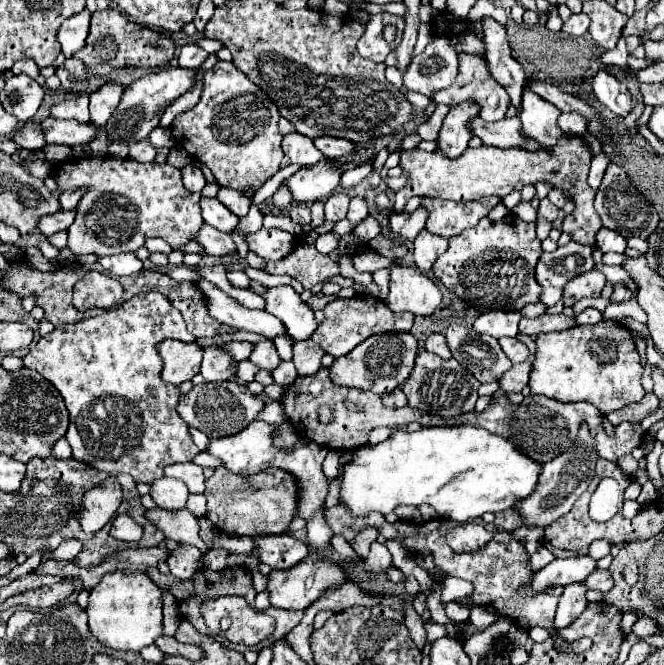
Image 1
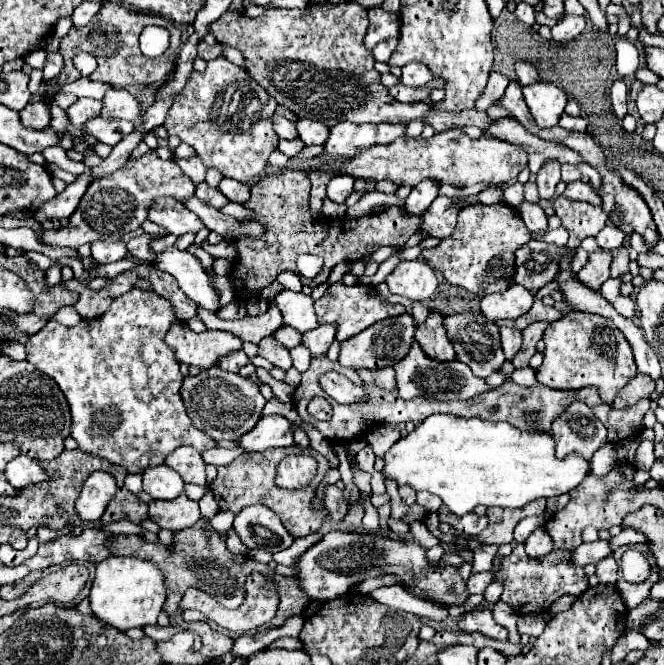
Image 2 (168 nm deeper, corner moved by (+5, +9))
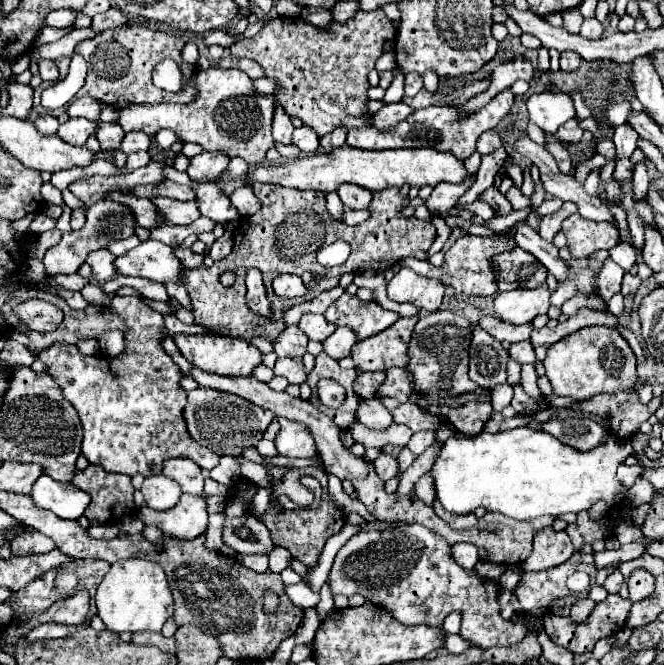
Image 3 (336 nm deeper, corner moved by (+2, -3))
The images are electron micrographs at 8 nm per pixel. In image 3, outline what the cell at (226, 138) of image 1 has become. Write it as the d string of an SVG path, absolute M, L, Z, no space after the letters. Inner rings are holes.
M209 66L195 76L193 84L199 90L193 104L141 104L123 108L119 118L121 128L125 132L141 130L149 136L157 134L161 128L169 128L183 142L201 144L207 152L217 150L227 154L229 158L239 156L251 168L257 166L265 158L265 152L275 146L275 140L271 136L275 98L257 94L257 90L253 88L253 80L237 68L223 70L217 66Z

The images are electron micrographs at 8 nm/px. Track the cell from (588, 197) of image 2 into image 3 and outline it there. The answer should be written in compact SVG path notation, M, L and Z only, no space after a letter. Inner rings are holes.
M626 272L622 280L621 293L623 295L636 293L642 283L642 280L636 276Z

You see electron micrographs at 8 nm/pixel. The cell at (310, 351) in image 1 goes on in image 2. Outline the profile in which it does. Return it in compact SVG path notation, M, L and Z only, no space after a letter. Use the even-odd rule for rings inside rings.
M330 324L318 326L318 328L302 334L302 344L310 350L312 356L322 356L322 354L326 354L330 344L334 342L334 334L336 334L334 326L330 326Z

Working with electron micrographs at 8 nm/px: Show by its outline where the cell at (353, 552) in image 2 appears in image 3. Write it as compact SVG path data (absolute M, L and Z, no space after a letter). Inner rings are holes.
M409 524L409 526L397 526L393 530L361 530L355 534L335 556L331 574L331 592L333 594L361 594L365 600L373 602L375 606L385 608L395 620L407 626L415 624L427 624L427 626L441 626L445 616L451 610L461 610L463 614L463 624L461 624L461 636L475 646L487 648L487 646L509 646L517 644L519 640L525 638L525 624L523 620L511 622L503 620L499 614L499 602L497 602L497 586L495 580L481 578L475 568L465 570L461 568L453 556L451 556L451 546L443 536L435 536L429 528L423 528L421 524Z

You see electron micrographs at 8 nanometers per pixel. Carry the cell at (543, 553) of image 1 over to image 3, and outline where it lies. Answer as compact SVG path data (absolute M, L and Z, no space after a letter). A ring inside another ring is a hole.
M551 526L535 534L535 546L531 556L523 562L525 572L539 572L563 564L575 552L567 532L557 532Z

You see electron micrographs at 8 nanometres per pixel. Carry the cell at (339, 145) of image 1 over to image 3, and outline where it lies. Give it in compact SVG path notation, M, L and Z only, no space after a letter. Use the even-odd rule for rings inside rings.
M301 126L293 130L293 144L305 154L313 154L319 148L319 136L309 126Z

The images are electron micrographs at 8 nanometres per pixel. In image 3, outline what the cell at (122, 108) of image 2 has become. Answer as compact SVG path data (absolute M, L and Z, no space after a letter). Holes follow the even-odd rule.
M101 122L97 126L95 134L97 134L97 140L101 144L101 150L119 150L119 144L125 136L125 132L119 124L107 124L107 122Z

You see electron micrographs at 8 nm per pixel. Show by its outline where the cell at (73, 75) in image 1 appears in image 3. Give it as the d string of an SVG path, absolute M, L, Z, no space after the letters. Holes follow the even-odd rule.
M39 60L39 74L43 80L51 80L51 82L59 78L59 70L53 60Z

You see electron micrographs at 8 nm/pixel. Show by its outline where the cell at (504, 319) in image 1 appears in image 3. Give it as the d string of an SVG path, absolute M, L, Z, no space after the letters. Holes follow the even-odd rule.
M541 284L539 288L519 288L501 292L495 298L495 312L499 318L511 324L527 324L539 314L547 314L549 310L549 296L551 290L547 284Z

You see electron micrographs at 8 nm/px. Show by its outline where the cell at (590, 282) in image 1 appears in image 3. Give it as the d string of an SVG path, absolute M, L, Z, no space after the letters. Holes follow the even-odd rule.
M611 258L603 262L603 268L599 272L597 284L599 284L599 296L607 302L613 294L621 292L621 280L625 276L625 270L619 268Z

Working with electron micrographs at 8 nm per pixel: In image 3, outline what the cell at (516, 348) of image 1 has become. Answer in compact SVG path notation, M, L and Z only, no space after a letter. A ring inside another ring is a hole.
M523 340L523 342L515 342L511 344L511 356L519 362L519 364L535 364L535 352L533 352L533 344L531 340Z

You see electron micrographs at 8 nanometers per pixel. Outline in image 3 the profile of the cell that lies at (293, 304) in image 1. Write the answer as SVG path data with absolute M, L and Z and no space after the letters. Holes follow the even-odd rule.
M305 314L299 322L299 328L307 334L309 340L319 340L319 342L327 340L337 330L337 326L327 322L323 314Z

